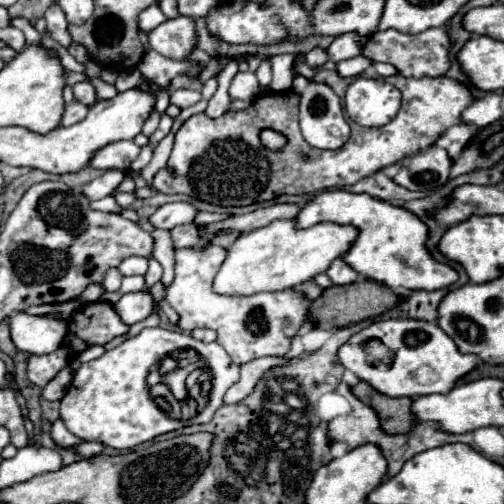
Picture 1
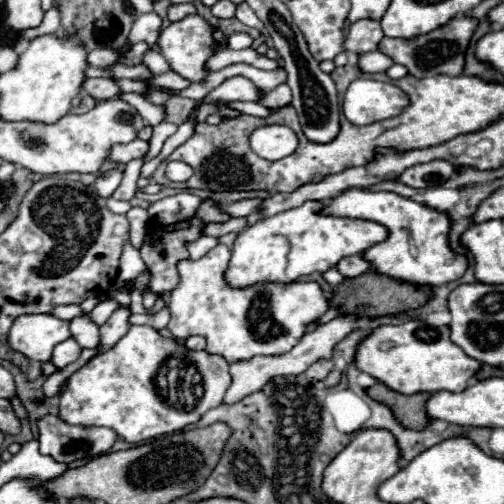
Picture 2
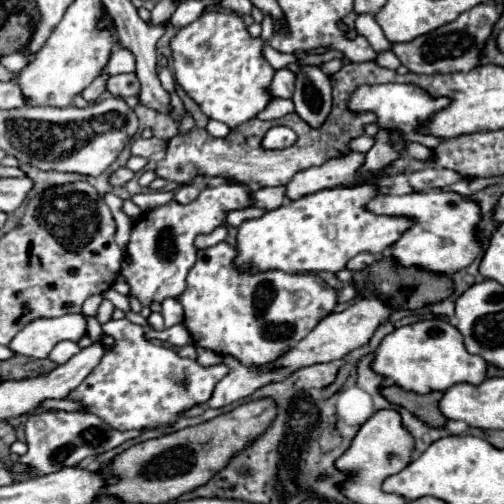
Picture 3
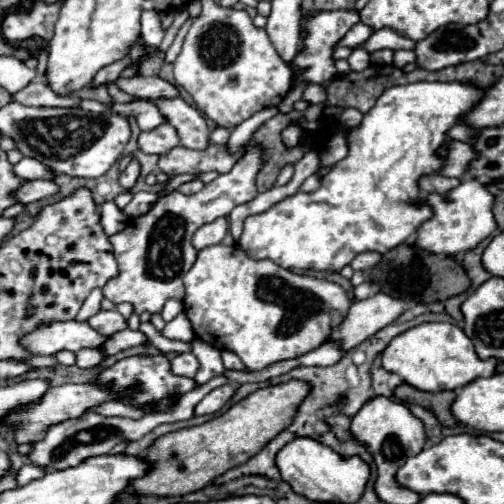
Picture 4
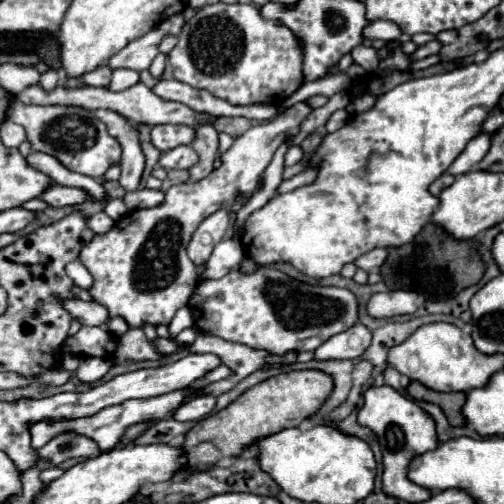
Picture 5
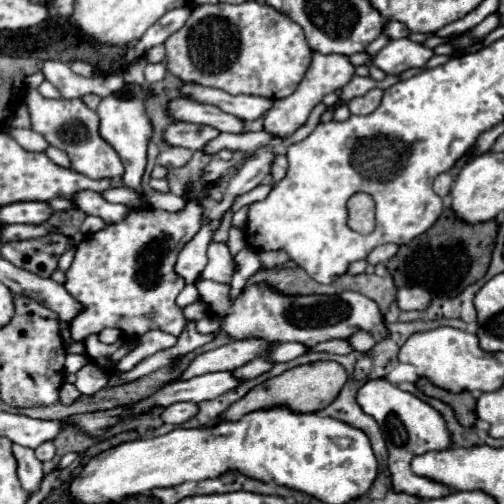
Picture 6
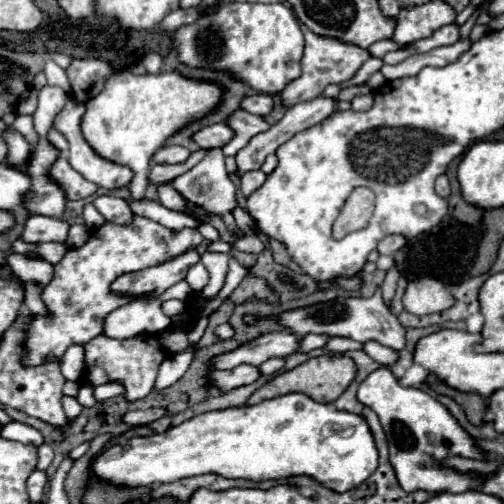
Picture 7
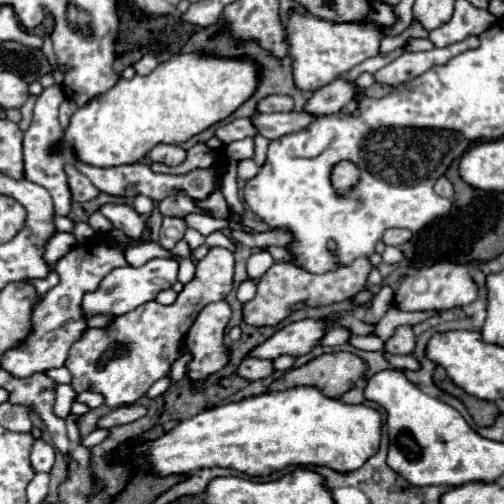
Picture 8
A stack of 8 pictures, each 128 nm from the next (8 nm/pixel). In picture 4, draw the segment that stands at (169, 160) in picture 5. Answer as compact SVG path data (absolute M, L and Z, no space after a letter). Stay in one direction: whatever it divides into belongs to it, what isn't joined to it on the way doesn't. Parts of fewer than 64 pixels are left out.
M210 144L206 150L190 150L184 146L176 146L168 154L160 156L158 168L162 172L166 172L168 176L202 174L202 172L210 172L210 170L224 174L232 168L232 164L238 160L240 154L242 154L242 150L230 156L224 152L224 148L218 148L216 144Z

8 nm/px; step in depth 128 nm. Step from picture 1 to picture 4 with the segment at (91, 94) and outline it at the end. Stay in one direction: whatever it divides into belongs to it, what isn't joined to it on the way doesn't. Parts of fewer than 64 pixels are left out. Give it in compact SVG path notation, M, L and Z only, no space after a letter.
M134 76L134 78L118 78L116 80L118 88L128 92L130 96L136 98L178 98L178 88L170 84L168 80L162 78L144 78L144 76Z

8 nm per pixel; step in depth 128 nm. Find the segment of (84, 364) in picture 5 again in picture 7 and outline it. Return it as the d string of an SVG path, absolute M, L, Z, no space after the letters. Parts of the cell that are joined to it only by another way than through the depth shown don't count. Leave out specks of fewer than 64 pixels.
M82 384L82 386L80 386L80 392L78 392L78 396L76 396L76 400L80 402L80 406L92 408L92 406L96 404L92 392L94 392L94 388L88 388L88 384Z

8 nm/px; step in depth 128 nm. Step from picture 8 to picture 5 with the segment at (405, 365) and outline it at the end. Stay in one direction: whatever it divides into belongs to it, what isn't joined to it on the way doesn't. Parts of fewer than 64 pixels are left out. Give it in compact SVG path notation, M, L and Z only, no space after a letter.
M354 324L346 332L336 334L330 340L326 340L314 352L314 358L316 360L344 360L344 358L354 360L364 354L370 342L372 342L372 332L362 324Z

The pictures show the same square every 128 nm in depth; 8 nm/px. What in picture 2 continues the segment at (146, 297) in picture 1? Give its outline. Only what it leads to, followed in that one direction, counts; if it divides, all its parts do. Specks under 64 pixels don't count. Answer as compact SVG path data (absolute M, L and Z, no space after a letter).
M118 308L118 310L110 316L110 320L100 326L100 342L98 342L98 346L96 346L98 354L110 350L110 348L124 336L124 332L128 332L128 326L130 326L130 324L128 324L128 316L130 316L130 310Z

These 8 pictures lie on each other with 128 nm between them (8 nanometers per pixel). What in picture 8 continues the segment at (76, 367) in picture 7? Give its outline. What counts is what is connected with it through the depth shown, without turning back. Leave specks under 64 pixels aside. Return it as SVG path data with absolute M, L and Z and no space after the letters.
M62 366L62 368L52 368L52 370L44 370L44 374L56 384L56 386L60 386L60 384L70 384L70 380L72 380L72 376L70 376L70 372Z

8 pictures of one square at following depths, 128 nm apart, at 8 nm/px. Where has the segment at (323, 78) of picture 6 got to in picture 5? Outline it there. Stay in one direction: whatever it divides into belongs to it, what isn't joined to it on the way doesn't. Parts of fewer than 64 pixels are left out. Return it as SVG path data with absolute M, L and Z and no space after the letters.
M298 102L278 112L272 120L252 126L234 140L228 152L220 154L220 168L214 168L210 176L198 182L172 186L162 204L134 210L124 216L124 220L118 220L110 232L94 236L78 254L78 260L94 276L94 282L88 288L94 302L102 304L110 318L122 316L130 328L144 328L146 324L168 326L174 314L188 304L196 286L198 272L186 256L186 246L194 230L206 216L222 206L236 212L246 202L234 200L238 192L246 198L254 194L256 184L278 146L300 132L300 124L310 112L312 106L308 102Z

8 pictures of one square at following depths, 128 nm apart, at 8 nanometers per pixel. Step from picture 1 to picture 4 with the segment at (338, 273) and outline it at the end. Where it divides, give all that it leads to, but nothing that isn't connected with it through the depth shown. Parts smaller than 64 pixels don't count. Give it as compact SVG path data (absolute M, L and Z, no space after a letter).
M364 252L364 254L358 254L358 256L350 262L350 266L352 266L354 270L370 270L370 268L374 268L380 260L382 260L382 256L380 256L378 252Z

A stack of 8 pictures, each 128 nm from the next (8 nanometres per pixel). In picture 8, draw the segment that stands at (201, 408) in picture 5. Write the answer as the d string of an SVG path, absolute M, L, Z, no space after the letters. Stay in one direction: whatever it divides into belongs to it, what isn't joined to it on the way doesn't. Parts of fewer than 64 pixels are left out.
M124 406L124 408L114 408L112 412L108 412L106 416L102 416L98 420L98 428L114 428L114 426L120 426L120 424L126 424L126 422L134 422L138 420L140 416L146 414L146 408L144 406Z

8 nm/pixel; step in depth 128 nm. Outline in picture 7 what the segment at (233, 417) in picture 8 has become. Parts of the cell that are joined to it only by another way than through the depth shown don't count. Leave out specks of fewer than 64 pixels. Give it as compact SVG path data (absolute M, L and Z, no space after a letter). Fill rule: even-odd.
M292 392L252 406L198 414L162 434L130 438L124 446L116 444L104 450L92 470L102 480L122 486L150 486L208 472L252 482L306 474L326 488L346 492L364 482L376 470L376 464L378 450L366 418ZM328 422L350 422L354 430L350 436L324 436L322 430Z

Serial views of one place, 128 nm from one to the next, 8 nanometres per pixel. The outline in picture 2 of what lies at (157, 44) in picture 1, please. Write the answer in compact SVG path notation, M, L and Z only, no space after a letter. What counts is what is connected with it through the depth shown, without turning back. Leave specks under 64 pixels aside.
M192 14L192 16L186 16L184 20L172 22L168 28L164 28L158 36L158 44L162 48L162 56L166 58L166 62L170 64L170 68L174 72L178 72L182 78L186 78L192 84L202 84L210 74L210 70L206 66L208 58L212 54L228 48L228 38L224 38L222 42L216 42L212 24L198 14Z

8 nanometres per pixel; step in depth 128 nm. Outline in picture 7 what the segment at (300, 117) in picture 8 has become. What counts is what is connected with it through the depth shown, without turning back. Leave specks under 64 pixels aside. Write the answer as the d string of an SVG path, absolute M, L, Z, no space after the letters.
M236 110L230 118L228 118L228 124L232 126L232 130L236 132L234 140L230 140L222 152L224 156L234 156L240 148L244 148L244 144L248 144L248 140L260 132L266 132L270 128L270 124L266 122L264 116L256 116L256 114L250 114L246 110Z

